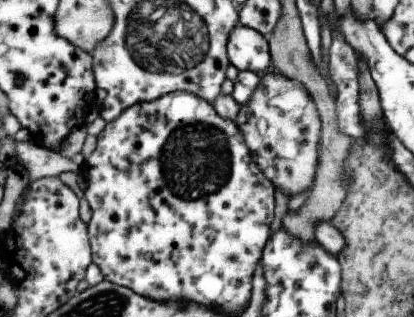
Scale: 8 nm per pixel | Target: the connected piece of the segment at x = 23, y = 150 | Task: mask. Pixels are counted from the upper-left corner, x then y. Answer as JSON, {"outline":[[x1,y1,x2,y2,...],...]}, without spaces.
{"outline":[[17,142,16,143,16,151,17,151,17,157,19,159,19,162,21,165,23,165,28,173,30,174,30,183,27,185,27,187,34,181,40,178,45,178,48,176,59,176,60,173,64,173,64,171,72,171,72,173,77,173,79,175,83,175,85,173,86,163,84,156,82,154,78,154,77,156,74,156,72,159,68,159,65,157,62,157,60,154,49,150,48,148,42,147,42,145,39,145,37,142]]}

